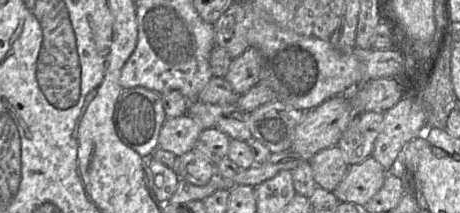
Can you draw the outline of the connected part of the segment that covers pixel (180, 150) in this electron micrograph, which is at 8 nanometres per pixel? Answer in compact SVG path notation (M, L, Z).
M188 115L166 118L159 138L158 147L181 156L194 149L199 135L203 129Z

